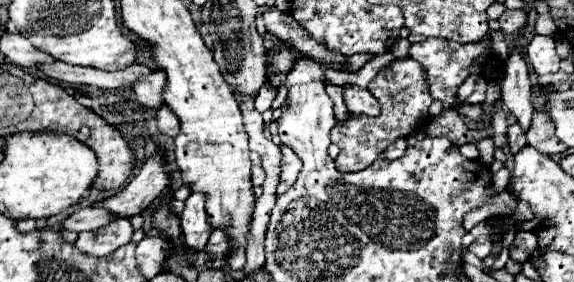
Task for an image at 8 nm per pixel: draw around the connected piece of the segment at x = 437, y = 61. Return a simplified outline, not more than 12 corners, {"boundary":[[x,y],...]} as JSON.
{"boundary":[[428,38],[410,46],[432,98],[480,120],[482,106],[458,100],[486,40]]}

